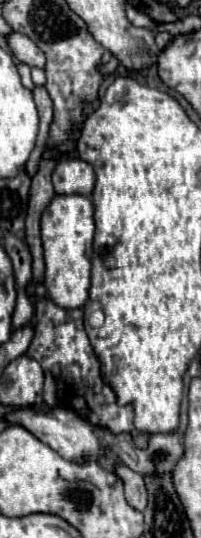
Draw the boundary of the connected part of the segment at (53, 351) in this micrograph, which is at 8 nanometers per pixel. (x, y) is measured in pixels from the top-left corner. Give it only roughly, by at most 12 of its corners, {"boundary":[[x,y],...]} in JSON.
{"boundary":[[35,303],[27,349],[65,409],[139,449],[149,433],[117,405],[83,327],[83,309]]}

